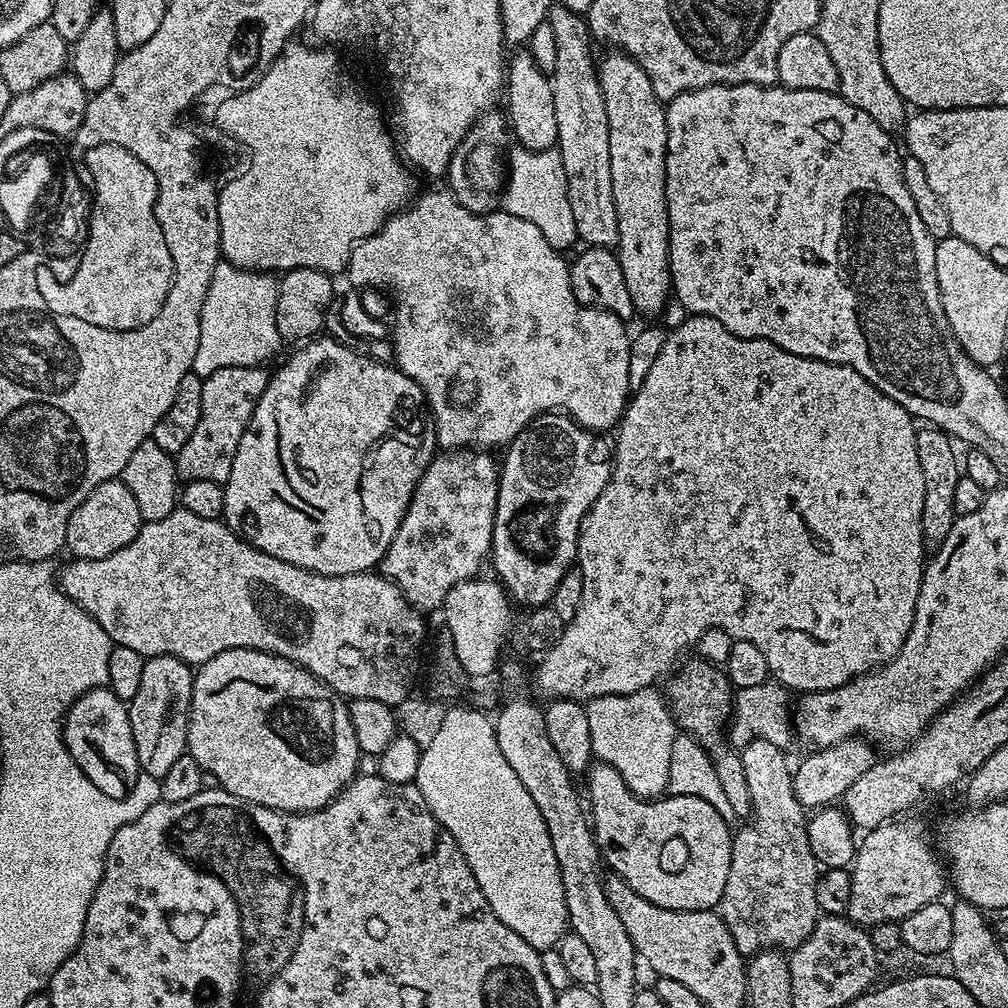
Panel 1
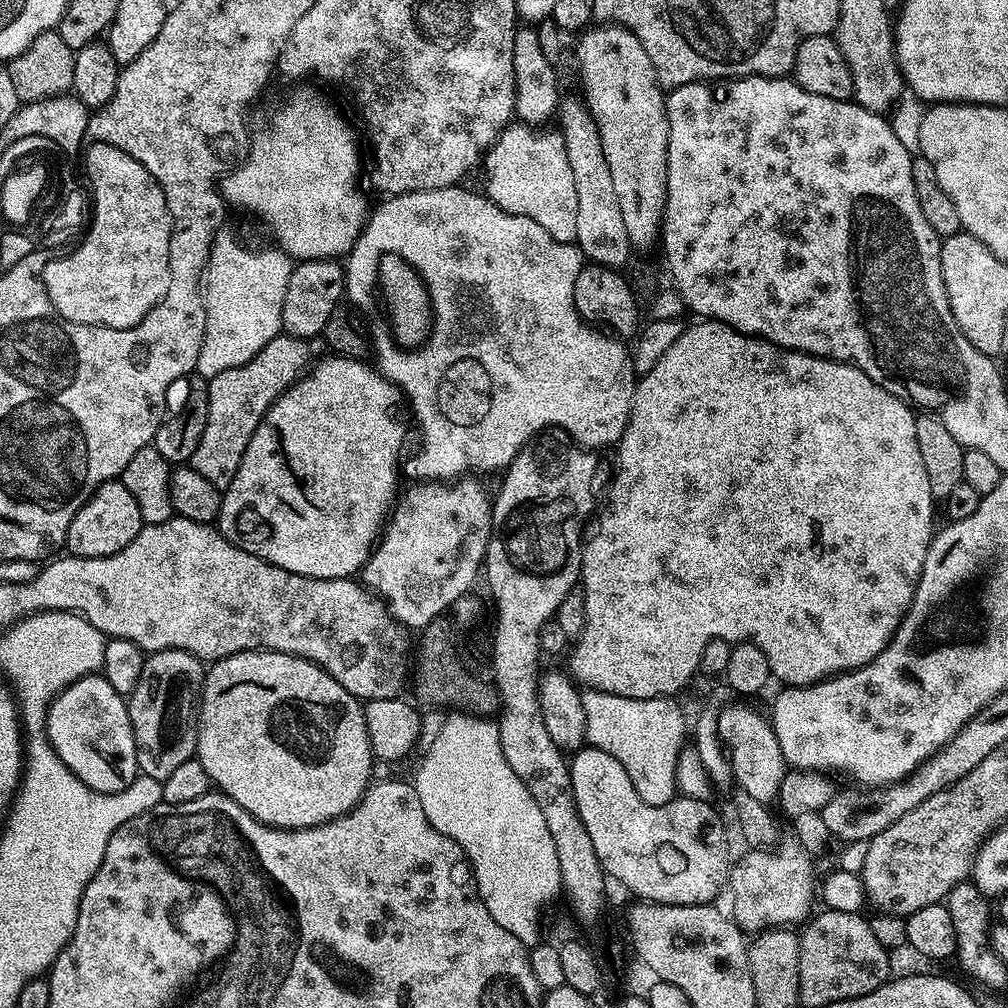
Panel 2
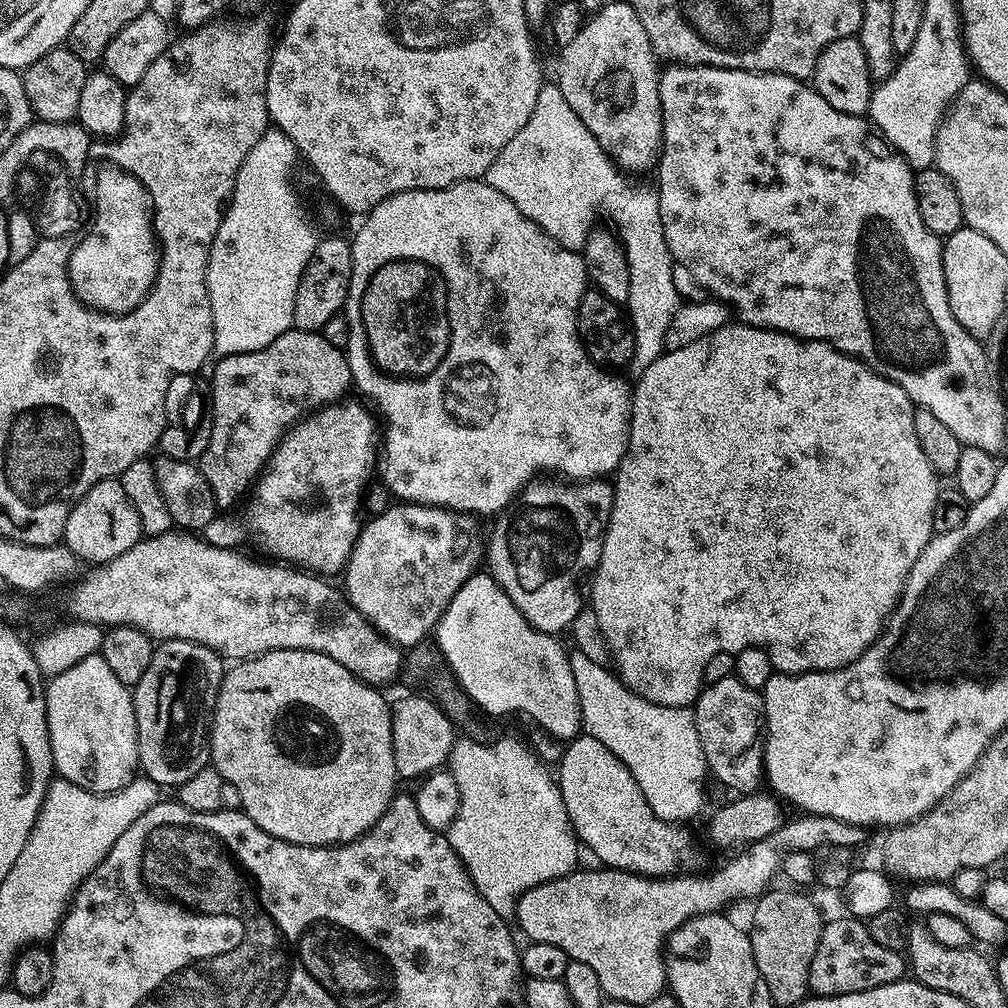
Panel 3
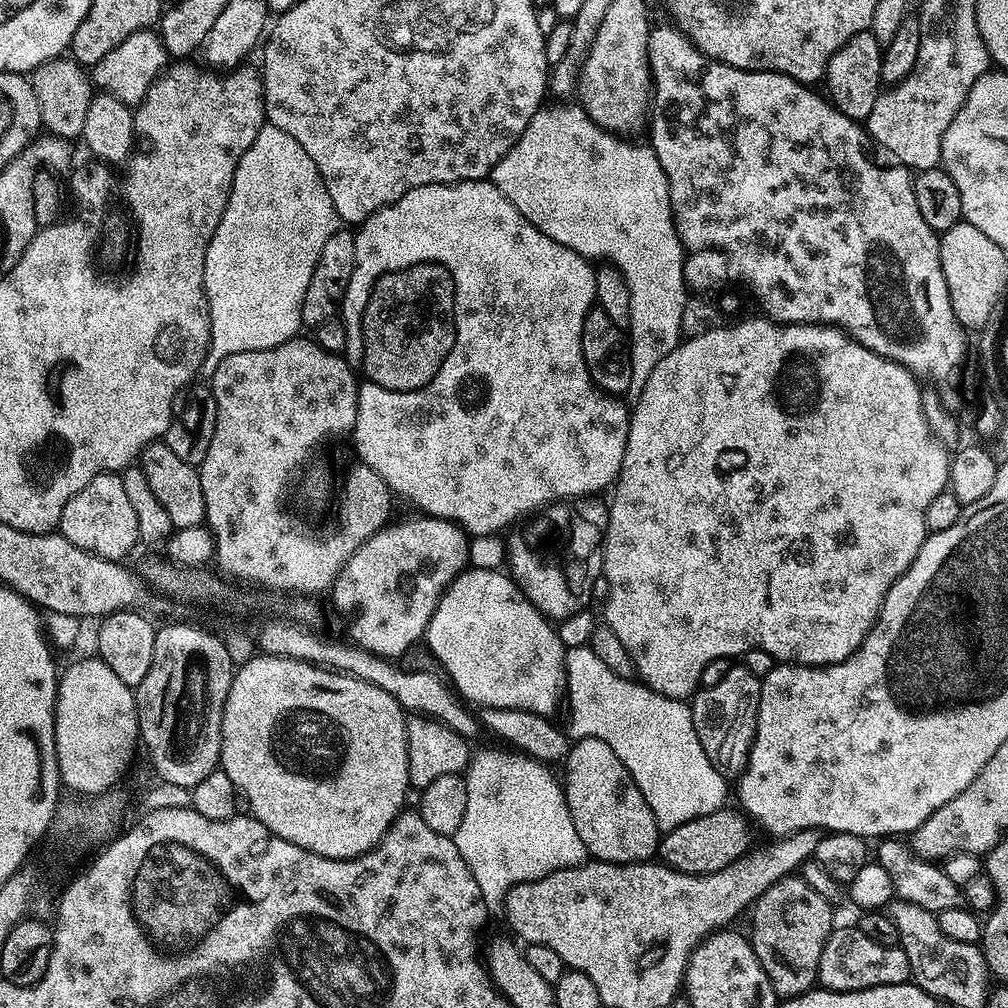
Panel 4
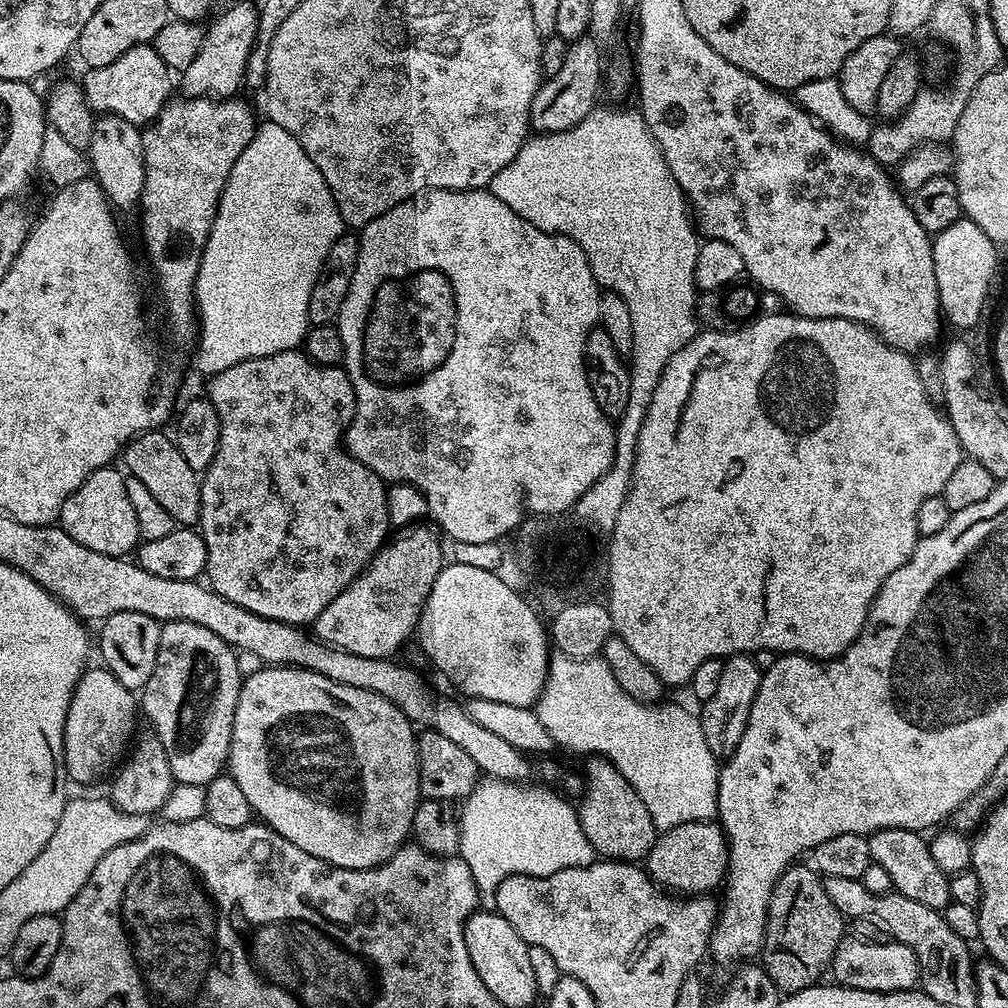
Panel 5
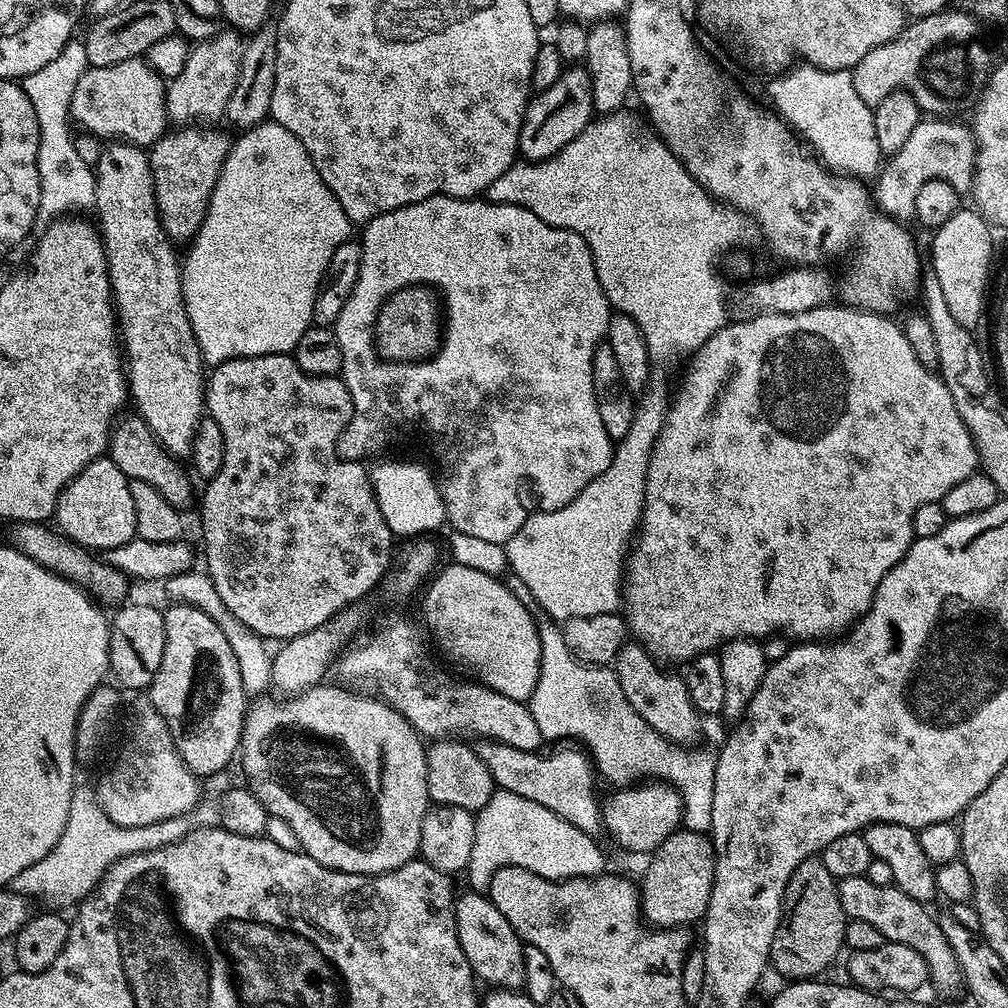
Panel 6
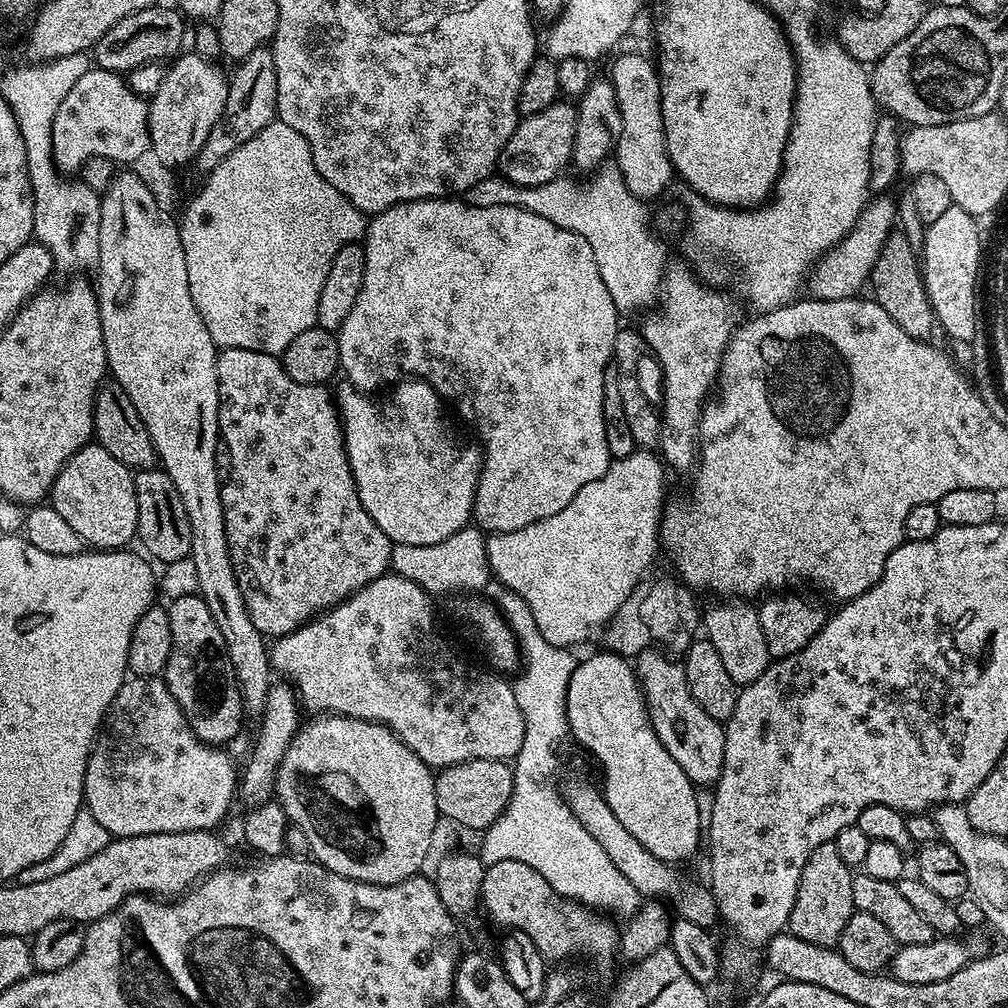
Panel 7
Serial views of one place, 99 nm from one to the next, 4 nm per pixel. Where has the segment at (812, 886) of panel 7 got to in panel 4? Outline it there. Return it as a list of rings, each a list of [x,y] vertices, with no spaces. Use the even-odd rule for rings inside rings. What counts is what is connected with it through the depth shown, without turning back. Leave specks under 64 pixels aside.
[[[798,874],[774,882],[752,905],[752,949],[777,997],[791,998],[813,991],[818,980],[818,962],[834,927],[832,906],[818,890],[810,890]]]

